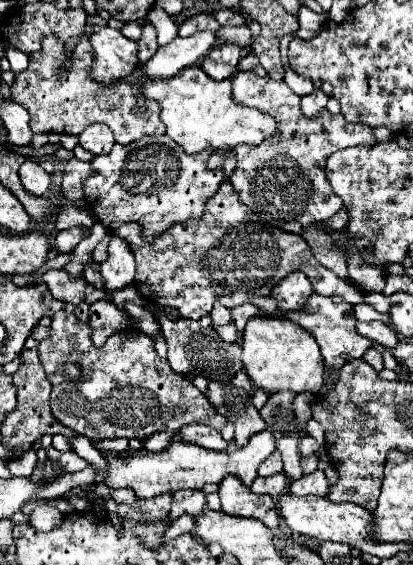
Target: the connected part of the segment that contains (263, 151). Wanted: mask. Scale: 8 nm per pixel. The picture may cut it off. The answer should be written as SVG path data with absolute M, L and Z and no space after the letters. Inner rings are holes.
M237 72L233 76L233 102L271 114L277 122L277 132L259 146L237 148L237 160L239 156L241 160L231 176L231 184L239 200L261 216L261 222L293 234L301 234L301 230L311 224L327 222L341 210L341 200L333 194L325 178L325 158L349 146L363 144L371 148L377 144L371 126L345 122L343 114L323 110L317 118L305 118L299 100L301 98L283 80L261 78L255 72Z

